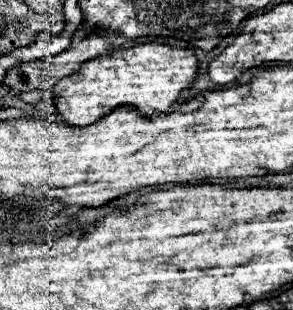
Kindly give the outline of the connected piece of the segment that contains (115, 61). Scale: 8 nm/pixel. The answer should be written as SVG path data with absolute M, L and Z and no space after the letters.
M144 43L110 55L100 55L80 67L76 75L64 77L54 85L54 103L60 117L70 125L86 127L114 111L118 105L132 105L144 115L166 113L180 93L198 77L198 59L192 49L164 43Z

